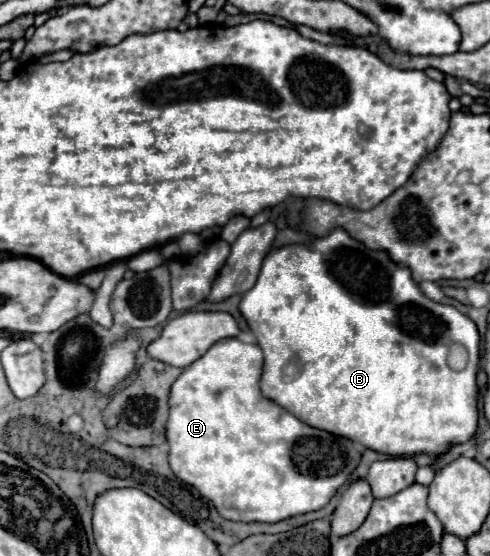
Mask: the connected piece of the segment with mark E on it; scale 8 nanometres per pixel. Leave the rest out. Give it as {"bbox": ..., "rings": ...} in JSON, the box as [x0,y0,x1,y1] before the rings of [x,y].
{"bbox":[166,338,360,522],"rings":[[[238,338],[218,340],[204,356],[200,356],[200,360],[194,360],[188,368],[182,370],[182,374],[172,384],[170,398],[168,398],[170,412],[168,412],[168,424],[166,424],[166,442],[170,446],[168,462],[170,462],[172,472],[182,482],[194,486],[204,498],[214,502],[220,516],[224,516],[228,520],[238,520],[238,522],[280,522],[280,520],[286,520],[286,518],[298,516],[298,514],[320,510],[324,504],[328,504],[328,498],[332,498],[334,492],[348,480],[348,476],[352,474],[352,470],[360,462],[360,448],[354,442],[350,442],[348,438],[334,436],[334,434],[324,432],[324,430],[316,430],[316,428],[304,424],[302,420],[298,420],[296,416],[292,416],[290,412],[276,406],[272,400],[264,398],[262,392],[260,392],[260,386],[258,386],[260,374],[262,374],[262,364],[264,364],[262,352],[260,352],[260,348],[256,344],[244,344]]]}

